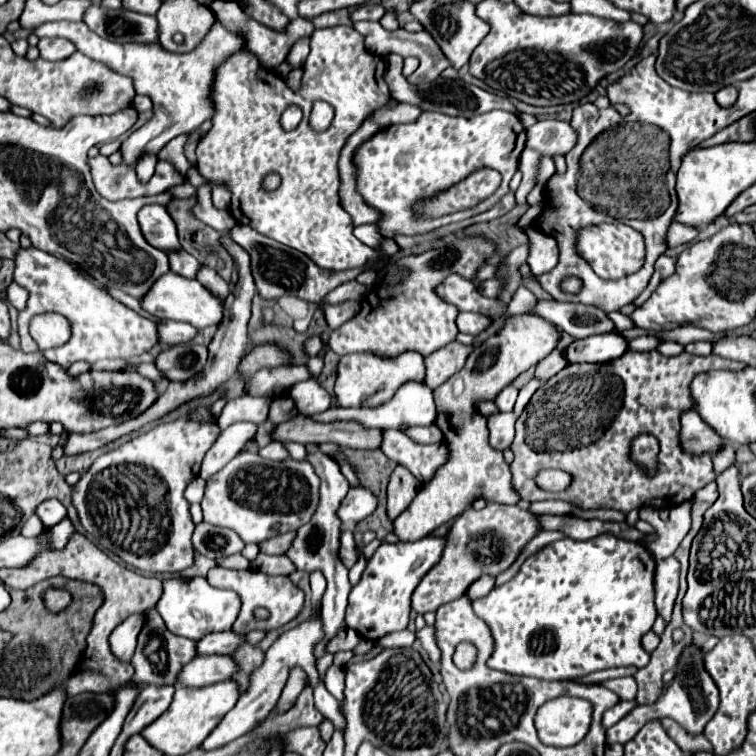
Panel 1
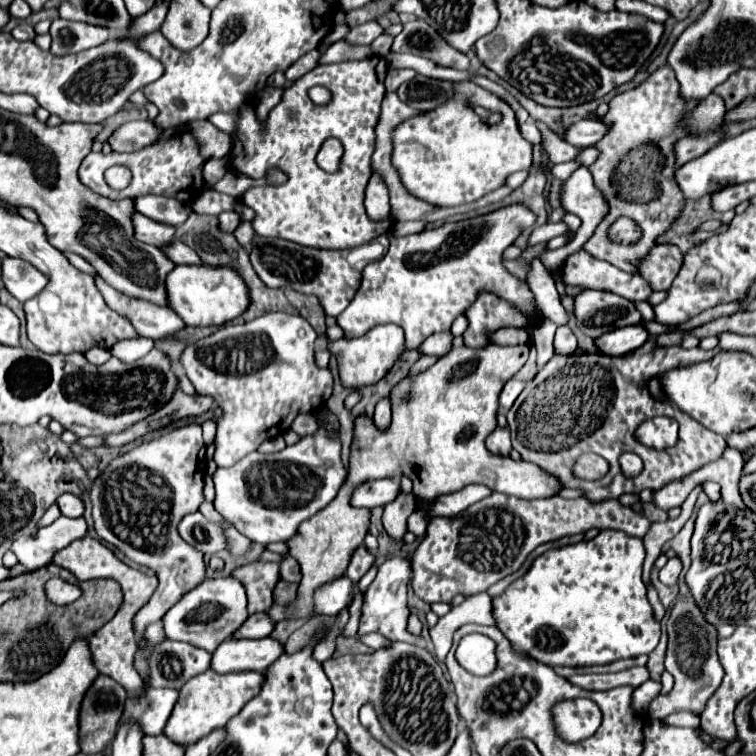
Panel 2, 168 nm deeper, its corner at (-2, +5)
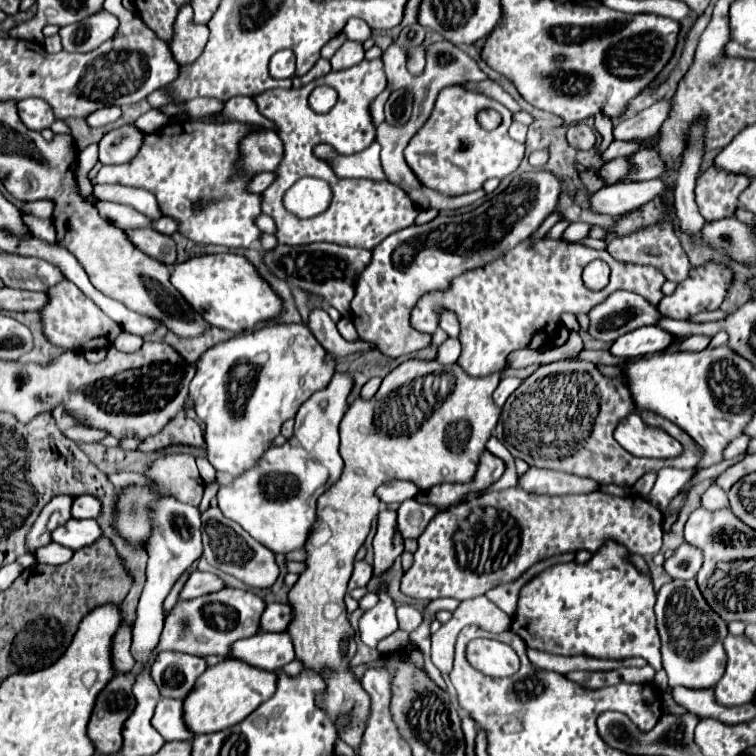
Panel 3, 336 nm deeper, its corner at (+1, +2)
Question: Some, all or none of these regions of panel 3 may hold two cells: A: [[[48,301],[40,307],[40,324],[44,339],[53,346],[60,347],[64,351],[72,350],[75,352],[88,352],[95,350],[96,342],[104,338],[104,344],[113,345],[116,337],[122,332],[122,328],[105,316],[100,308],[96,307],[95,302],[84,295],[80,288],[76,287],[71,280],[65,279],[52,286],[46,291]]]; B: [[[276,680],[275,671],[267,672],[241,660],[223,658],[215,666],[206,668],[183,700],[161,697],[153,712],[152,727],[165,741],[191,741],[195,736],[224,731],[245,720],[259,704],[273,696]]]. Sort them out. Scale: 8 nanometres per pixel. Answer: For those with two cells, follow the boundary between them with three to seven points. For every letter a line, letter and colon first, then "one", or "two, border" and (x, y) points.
A: one
B: two, border (183, 700), (183, 724), (193, 736)

